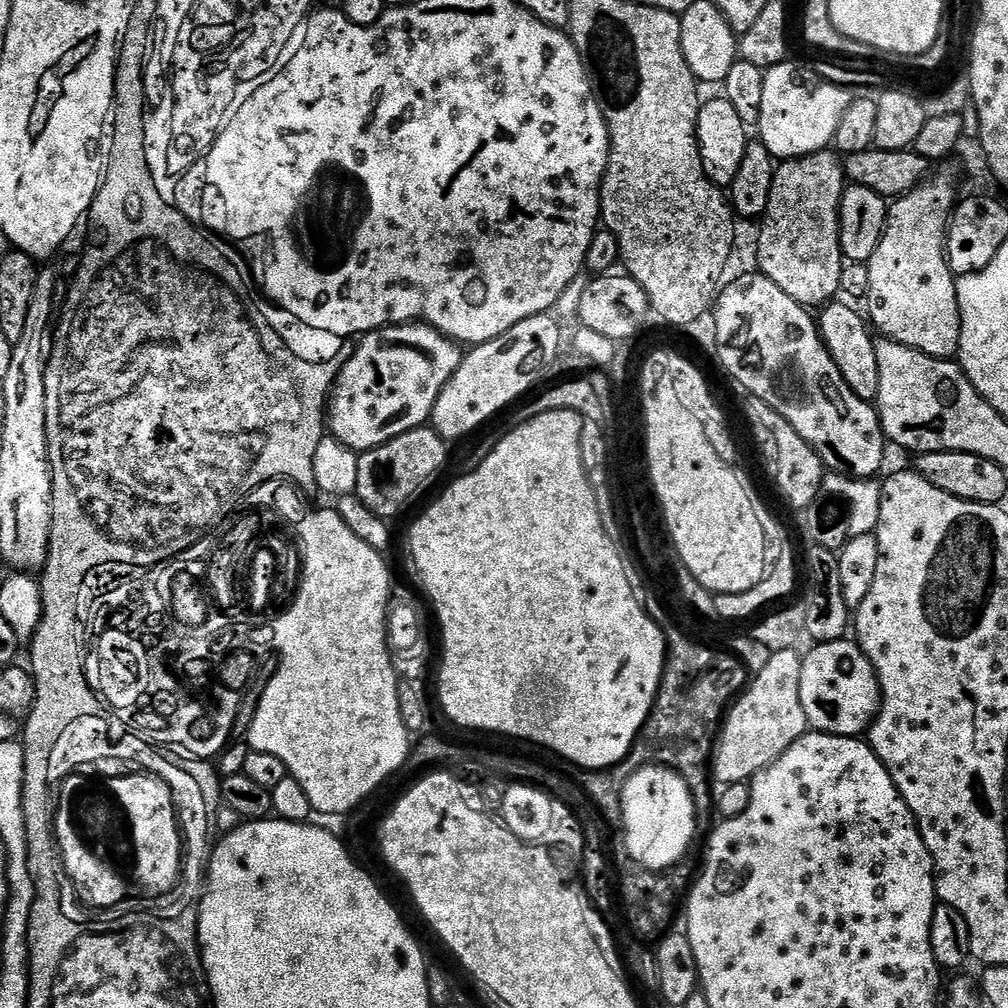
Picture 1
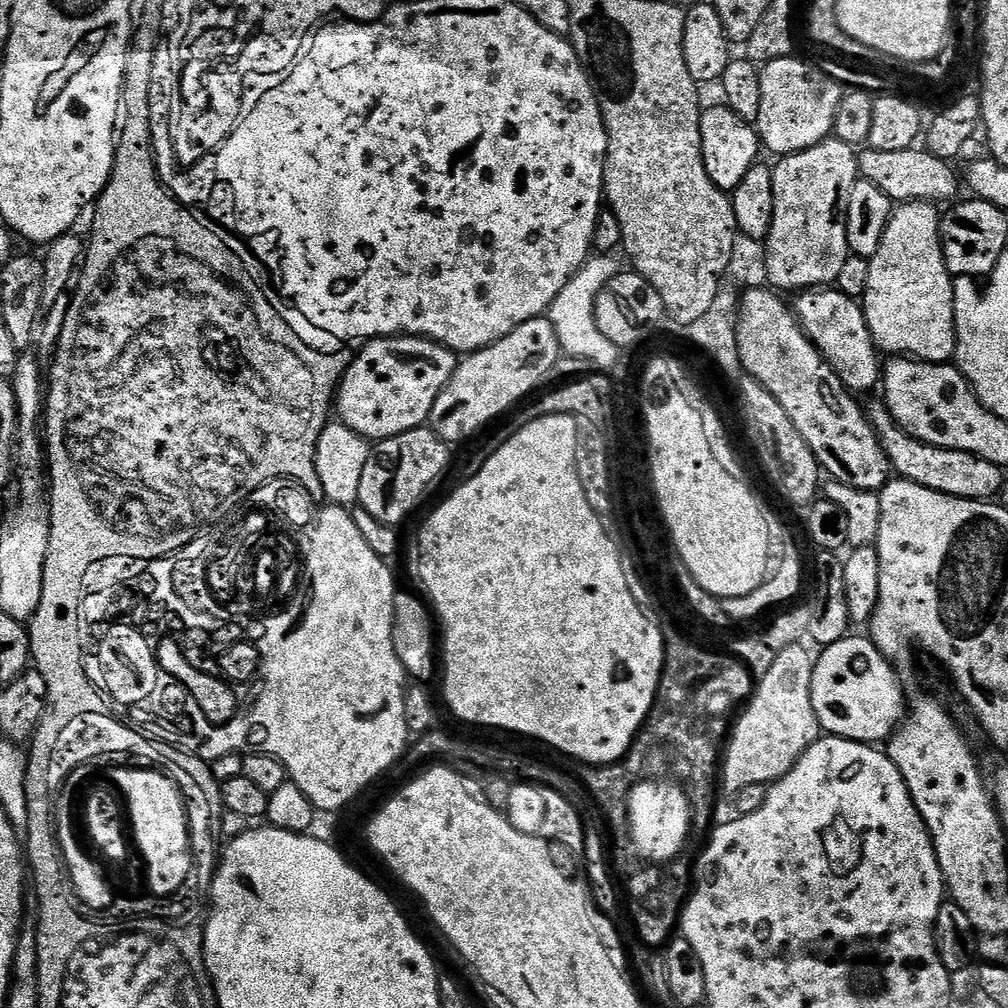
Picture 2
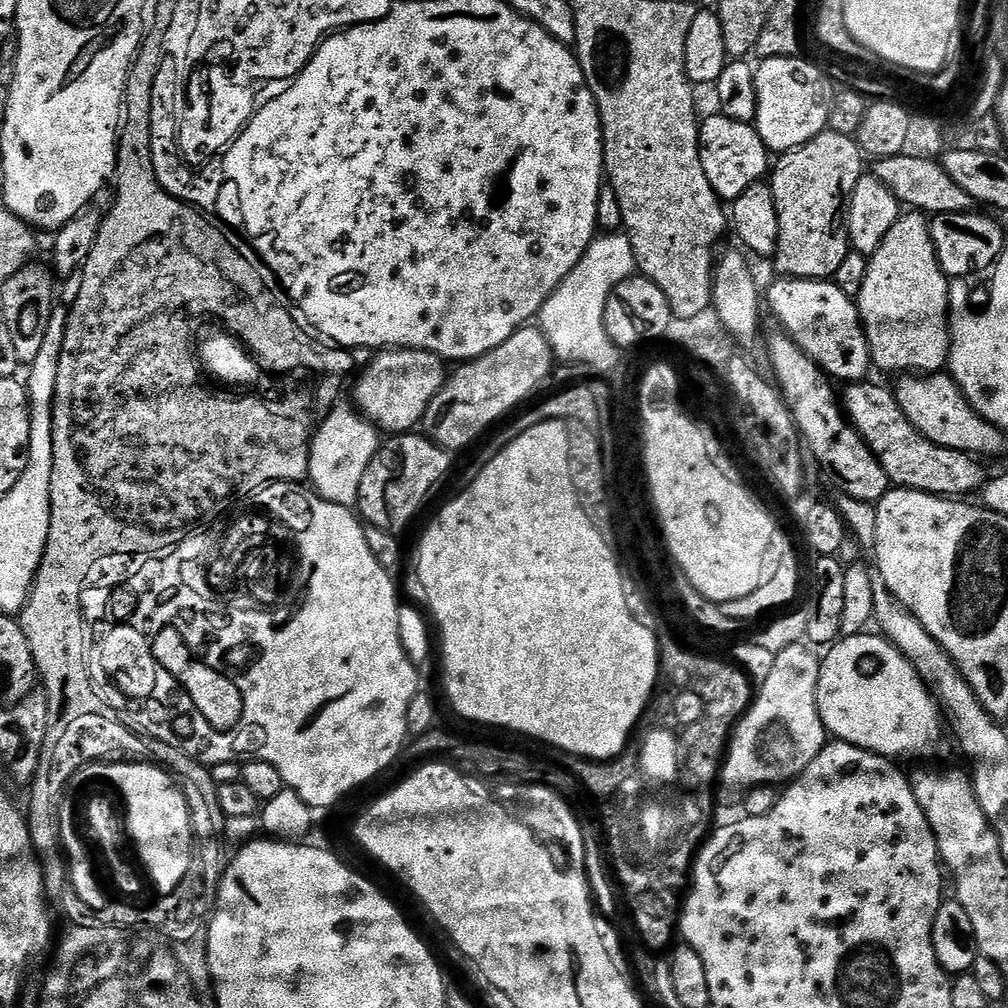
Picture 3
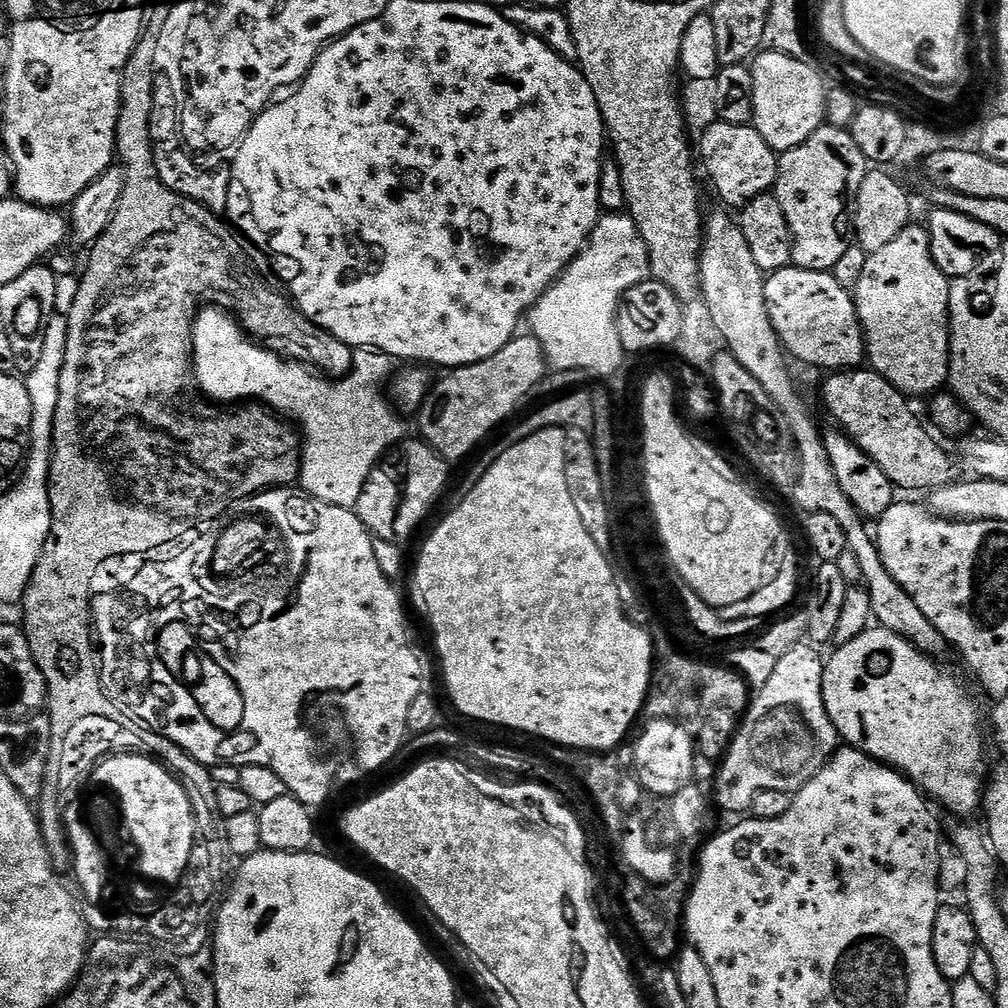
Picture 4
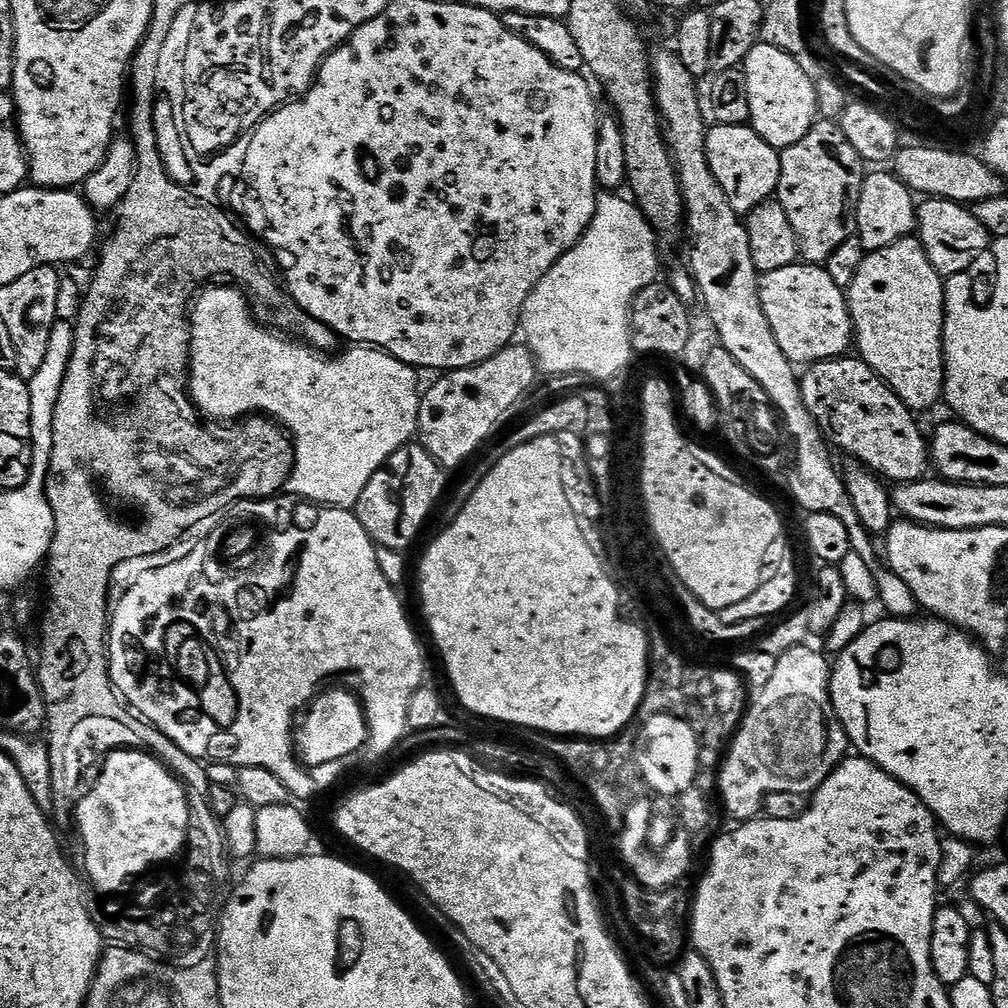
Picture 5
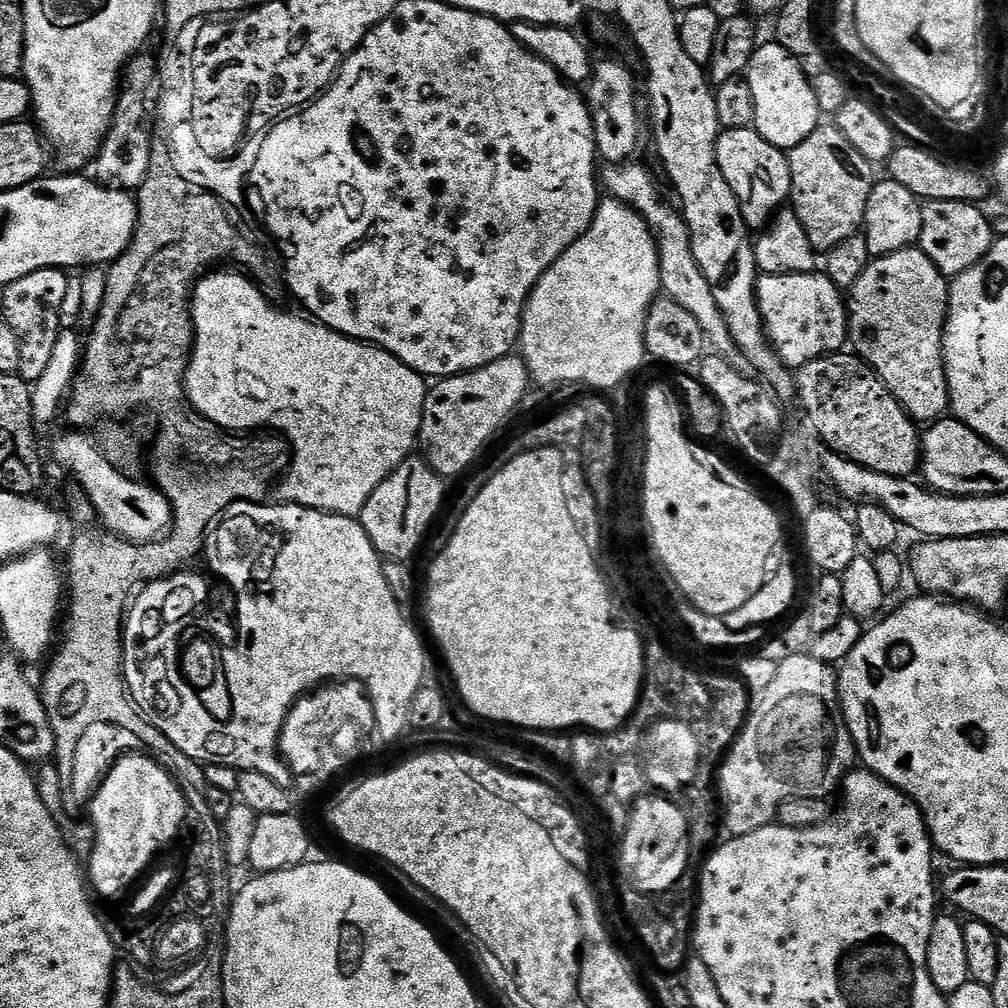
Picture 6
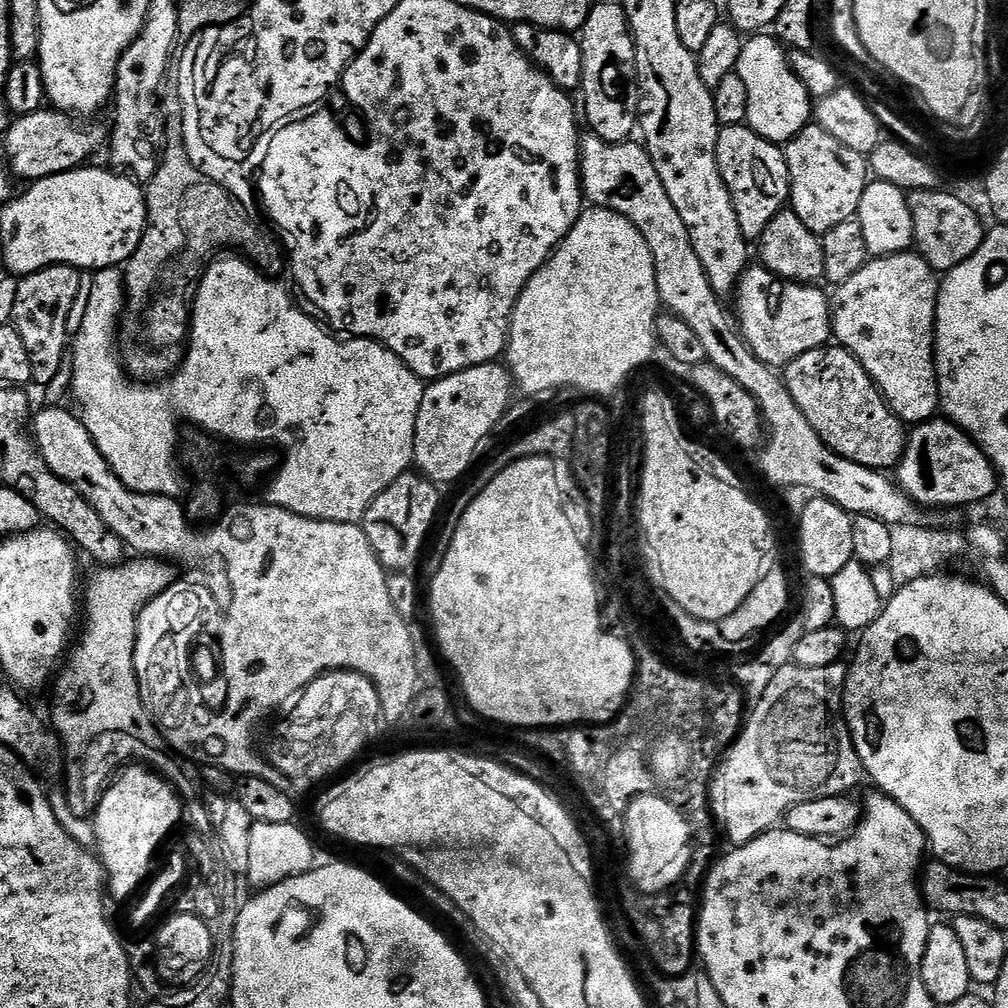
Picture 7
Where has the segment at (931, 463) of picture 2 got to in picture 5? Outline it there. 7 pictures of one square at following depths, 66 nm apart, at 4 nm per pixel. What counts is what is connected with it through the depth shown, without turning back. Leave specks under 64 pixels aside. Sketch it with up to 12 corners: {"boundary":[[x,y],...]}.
{"boundary":[[865,360],[800,376],[833,449],[893,485],[925,479],[917,417]]}

